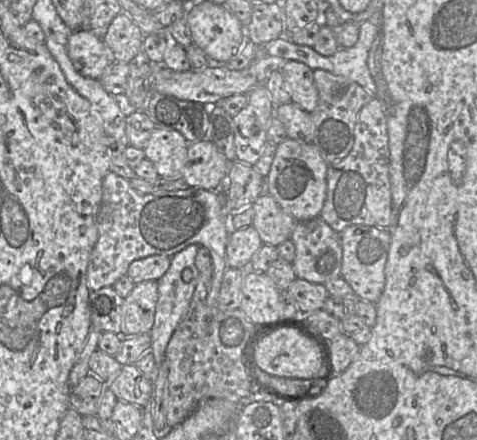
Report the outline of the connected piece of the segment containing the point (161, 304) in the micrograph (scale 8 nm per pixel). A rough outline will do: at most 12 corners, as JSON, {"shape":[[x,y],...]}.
{"shape":[[199,248],[174,254],[157,281],[150,352],[158,365],[189,309]]}

